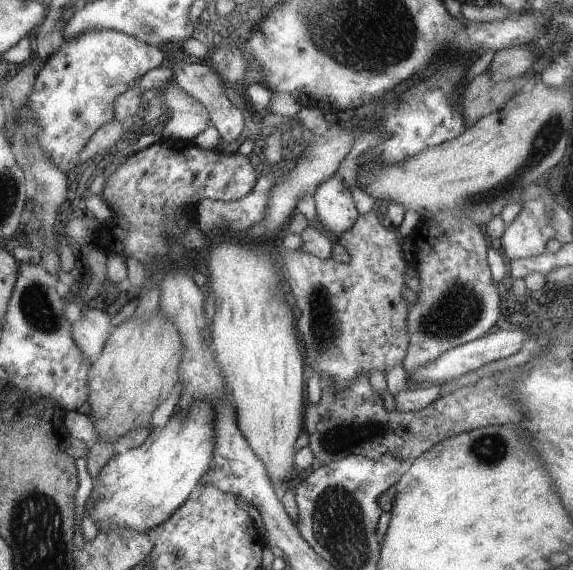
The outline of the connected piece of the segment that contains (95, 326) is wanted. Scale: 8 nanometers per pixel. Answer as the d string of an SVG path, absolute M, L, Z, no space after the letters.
M97 307L95 310L83 310L82 317L73 322L74 341L89 359L98 357L105 341L111 336L111 319Z

